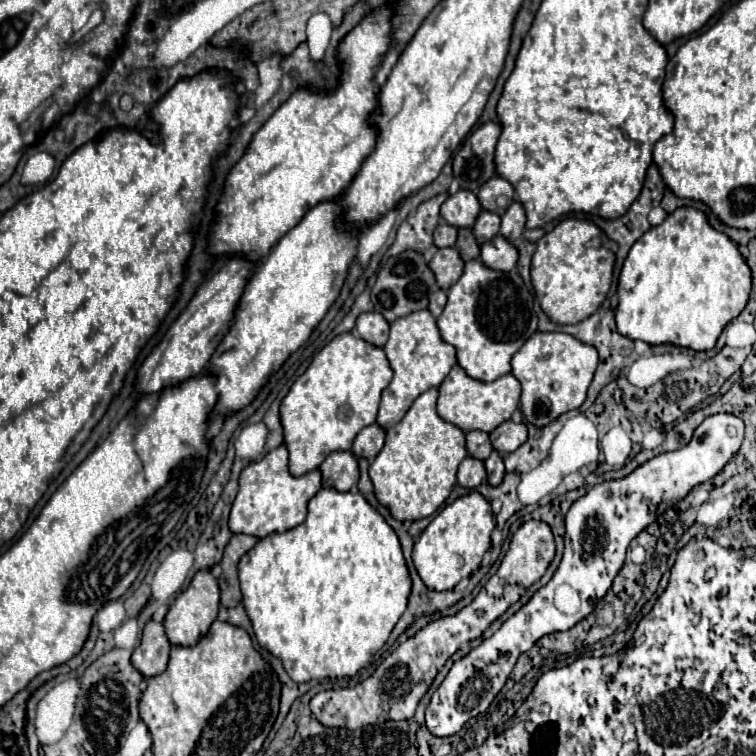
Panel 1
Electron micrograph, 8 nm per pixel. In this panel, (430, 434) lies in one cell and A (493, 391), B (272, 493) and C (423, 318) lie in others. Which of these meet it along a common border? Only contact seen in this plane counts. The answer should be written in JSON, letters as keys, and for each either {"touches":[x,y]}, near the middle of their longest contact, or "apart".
{"A":{"touches":[444,419]},"B":"apart","C":{"touches":[409,406]}}

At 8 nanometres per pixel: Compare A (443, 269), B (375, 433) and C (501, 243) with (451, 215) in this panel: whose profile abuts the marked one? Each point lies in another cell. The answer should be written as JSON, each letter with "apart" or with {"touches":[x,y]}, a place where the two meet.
{"A":"apart","B":"apart","C":"apart"}

